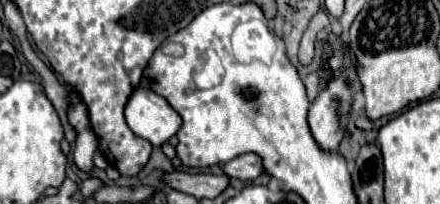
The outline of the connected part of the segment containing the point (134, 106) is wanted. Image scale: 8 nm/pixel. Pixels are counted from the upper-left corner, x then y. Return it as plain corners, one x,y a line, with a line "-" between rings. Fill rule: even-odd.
141,82
139,90
127,102
125,118
129,128
143,140
149,140
153,146
163,146
169,138
177,134
183,120
167,104
167,100
155,94
147,84

